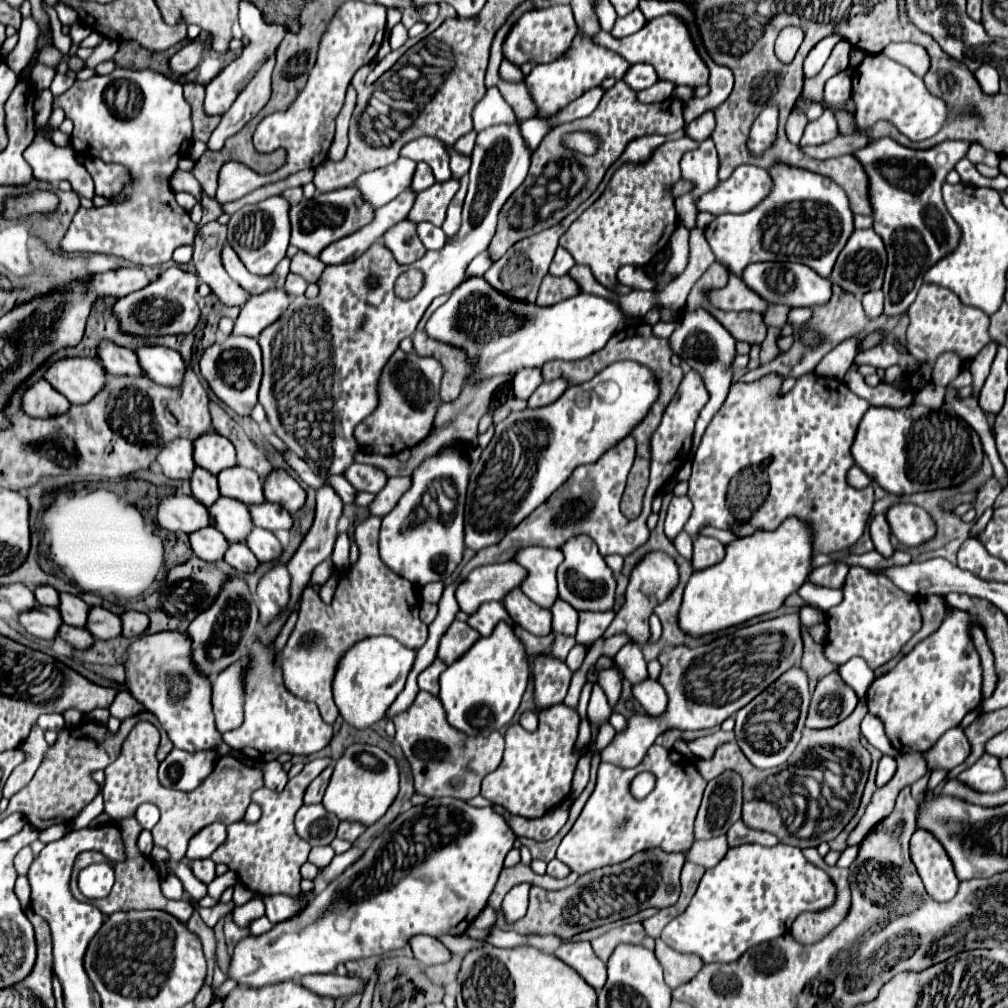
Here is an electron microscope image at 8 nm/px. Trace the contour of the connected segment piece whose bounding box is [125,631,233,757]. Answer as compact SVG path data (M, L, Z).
M173 631L143 635L135 639L127 649L125 685L147 711L157 715L159 723L165 727L177 749L185 749L189 753L217 751L219 757L233 755L233 749L225 745L221 733L215 727L211 713L211 683L193 667L189 647L191 641L187 635Z

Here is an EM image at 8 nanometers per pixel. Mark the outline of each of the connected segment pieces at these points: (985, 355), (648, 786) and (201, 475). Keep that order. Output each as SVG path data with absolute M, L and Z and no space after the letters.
M991 341L989 347L981 349L981 353L977 355L977 359L973 359L973 363L969 365L969 371L973 375L973 385L975 385L977 391L983 387L983 381L989 375L989 367L991 367L991 361L995 357L995 347L997 347L997 343Z
M639 773L633 781L631 781L631 793L633 793L633 797L637 797L637 799L643 799L645 795L649 795L651 793L651 789L653 789L653 785L655 785L655 777L651 775L651 773Z
M197 467L191 477L191 491L193 491L193 497L205 507L213 505L213 501L217 501L217 497L221 495L217 489L217 477L213 477L201 467Z

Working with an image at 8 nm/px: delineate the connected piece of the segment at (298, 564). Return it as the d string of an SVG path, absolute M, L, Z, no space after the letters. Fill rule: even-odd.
M325 483L321 485L321 489L317 489L317 513L315 513L315 521L313 521L313 527L309 529L309 533L305 535L301 547L297 549L297 553L293 555L293 559L287 563L287 569L291 573L291 607L289 611L293 609L293 605L297 603L301 591L305 589L305 585L309 583L309 577L311 577L311 571L325 559L331 557L333 553L333 545L335 545L335 539L337 539L337 521L339 517L343 515L343 501L341 497L337 497L337 491Z

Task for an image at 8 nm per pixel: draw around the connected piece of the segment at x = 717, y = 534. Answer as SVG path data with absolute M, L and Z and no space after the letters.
M710 526L703 528L700 534L719 539L723 545L729 545L729 543L733 543L733 539L739 539L737 535L729 533L729 530L720 530Z

